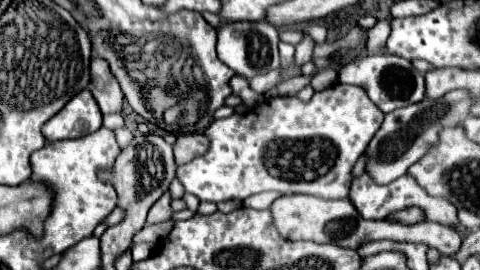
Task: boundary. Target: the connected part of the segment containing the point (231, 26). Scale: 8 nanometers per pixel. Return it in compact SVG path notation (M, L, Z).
M226 22L218 28L218 58L228 64L236 74L244 78L254 78L256 74L266 74L280 68L278 56L278 30L268 22Z

